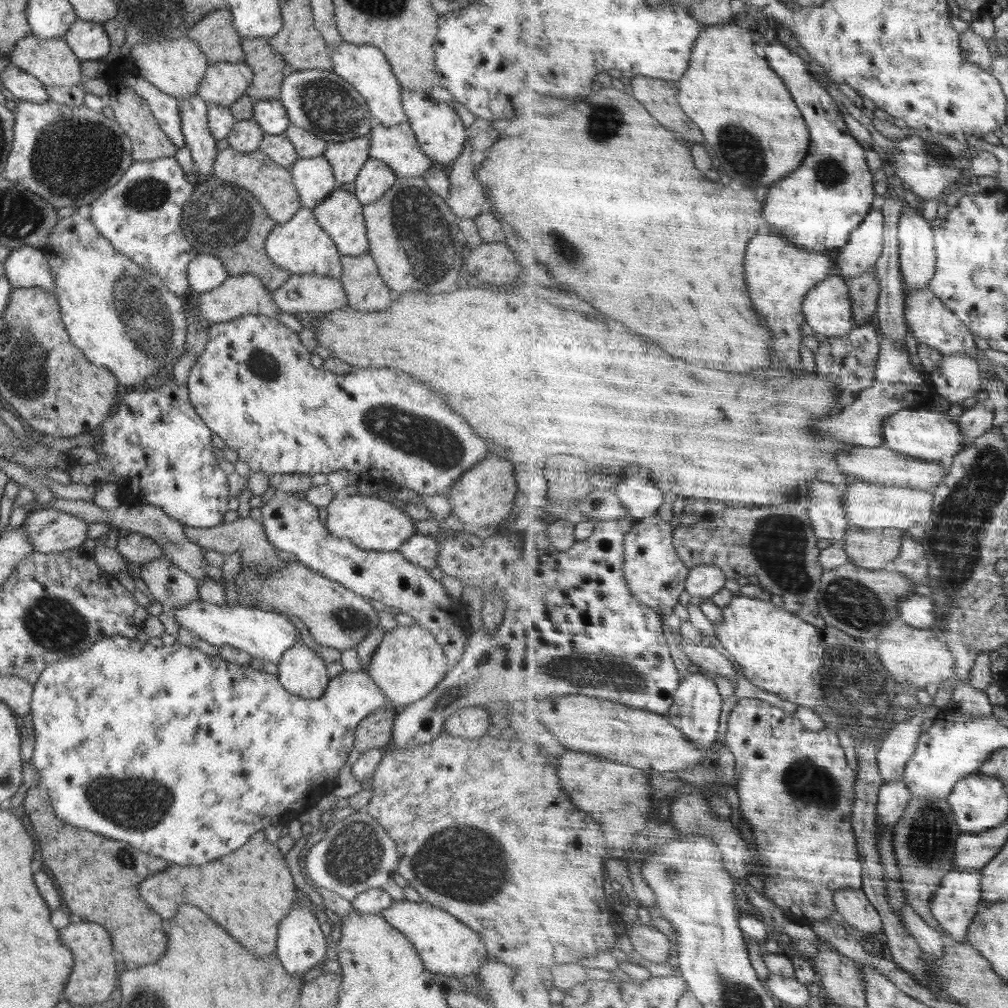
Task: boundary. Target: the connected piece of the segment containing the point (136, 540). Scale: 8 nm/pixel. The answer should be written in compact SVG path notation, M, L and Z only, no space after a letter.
M130 531L123 532L118 536L116 550L126 560L139 565L162 556L160 546L157 546L156 542L137 532Z

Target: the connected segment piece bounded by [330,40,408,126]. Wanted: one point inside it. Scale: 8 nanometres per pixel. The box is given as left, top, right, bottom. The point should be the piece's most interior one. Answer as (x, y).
(364, 66)

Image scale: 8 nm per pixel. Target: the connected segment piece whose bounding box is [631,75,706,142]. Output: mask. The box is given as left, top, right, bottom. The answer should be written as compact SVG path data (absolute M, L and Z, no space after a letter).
M637 75L632 80L631 93L658 118L688 142L706 142L702 130L686 114L680 102L678 81Z

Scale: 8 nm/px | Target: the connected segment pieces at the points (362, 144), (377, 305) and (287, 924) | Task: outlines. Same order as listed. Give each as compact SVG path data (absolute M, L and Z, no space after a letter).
M368 136L358 137L344 142L329 143L328 149L322 155L332 165L332 172L334 173L334 177L336 177L336 182L341 185L356 180L360 169L364 166L364 162L370 158L369 149L370 139L368 139Z
M369 253L360 256L341 255L340 261L340 282L350 307L362 312L378 312L392 306L395 294L380 276Z
M300 889L296 890L297 900L293 909L286 914L286 918L278 926L278 958L288 974L305 976L311 969L317 967L322 960L326 959L328 952L327 938L320 930L315 914L301 905Z

